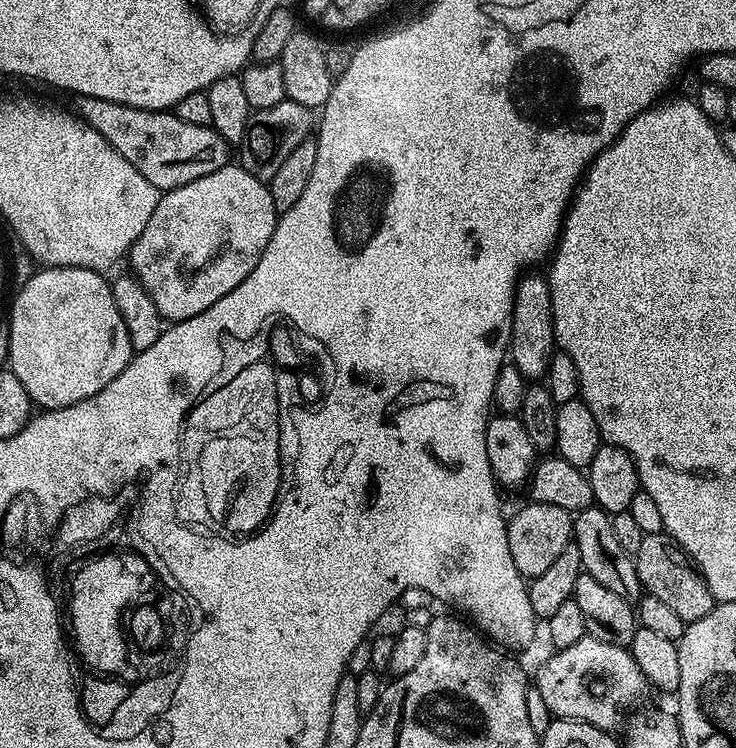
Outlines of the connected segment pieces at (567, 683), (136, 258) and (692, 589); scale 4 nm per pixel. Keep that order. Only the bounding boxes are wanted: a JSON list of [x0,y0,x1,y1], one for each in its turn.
[[534,634,649,732],[126,162,278,321],[634,532,714,622]]

